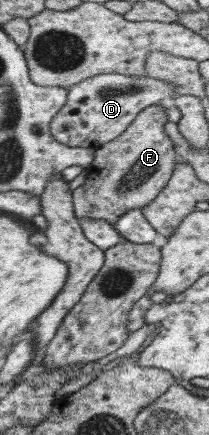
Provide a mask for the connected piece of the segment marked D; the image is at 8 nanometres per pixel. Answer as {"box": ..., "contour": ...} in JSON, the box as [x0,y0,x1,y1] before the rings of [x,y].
{"box":[49,72,176,149],"contour":[[[114,72],[98,74],[67,88],[66,101],[51,118],[49,131],[54,140],[64,146],[88,145],[97,149],[99,145],[114,140],[143,108],[173,99],[176,99],[174,85],[168,81],[146,74],[140,77]]]}

